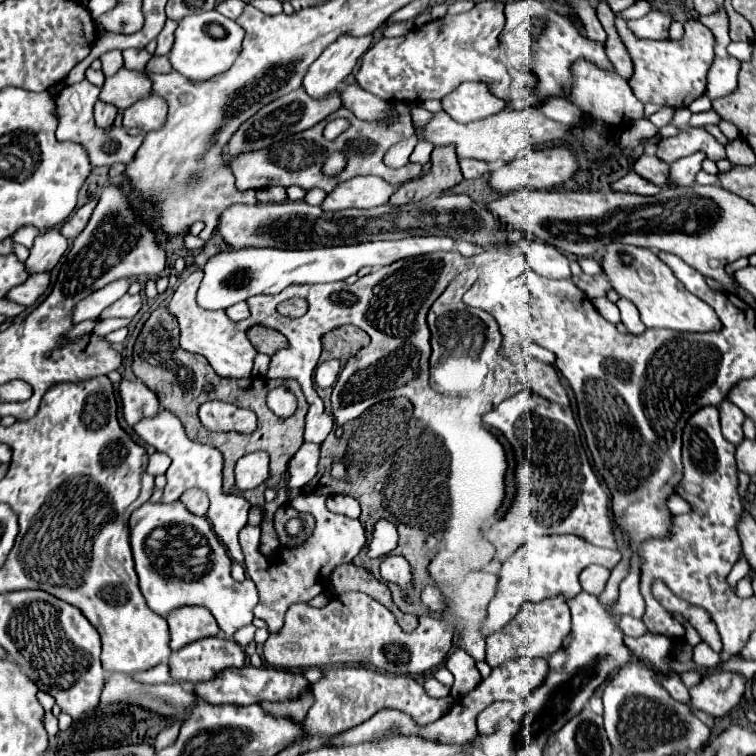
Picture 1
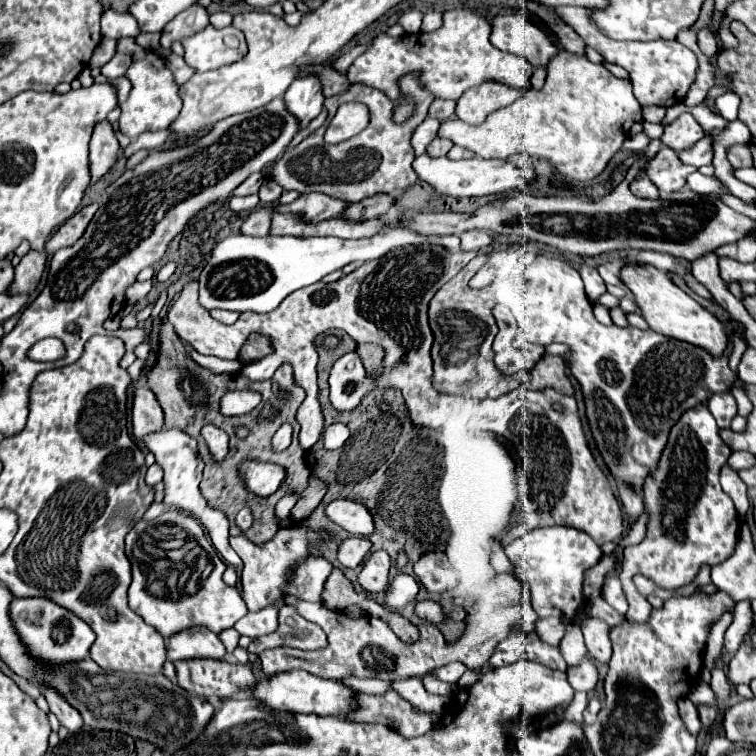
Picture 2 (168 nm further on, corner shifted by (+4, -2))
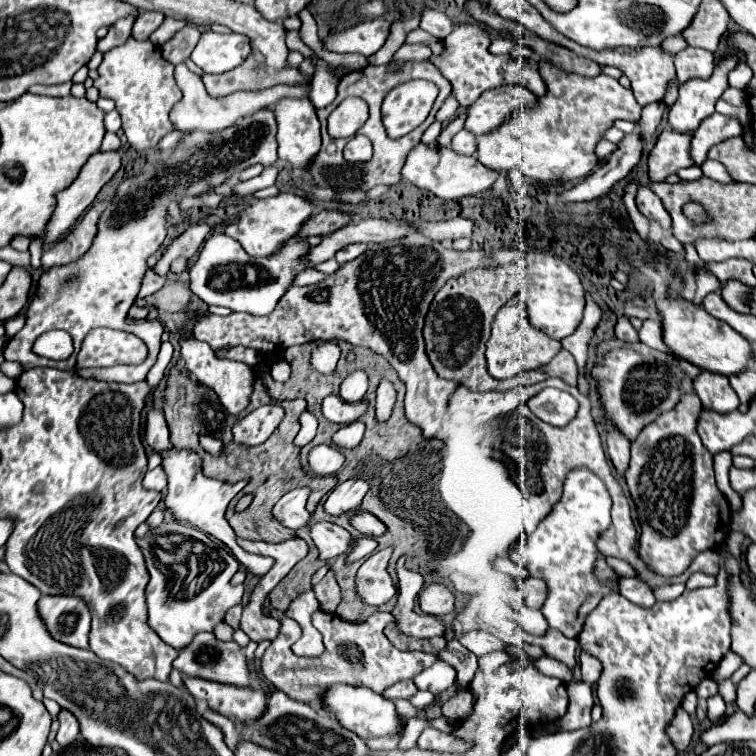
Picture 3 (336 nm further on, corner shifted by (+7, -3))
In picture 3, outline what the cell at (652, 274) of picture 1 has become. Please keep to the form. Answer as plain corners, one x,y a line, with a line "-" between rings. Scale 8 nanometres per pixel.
674,296
674,300
672,298
656,300
656,308
662,314
664,342
676,356
680,356
682,360
688,360
698,368
712,370
722,376
734,376
748,370
752,360
752,344
744,340
744,336
740,336
728,324
704,312
702,306
696,306
690,300

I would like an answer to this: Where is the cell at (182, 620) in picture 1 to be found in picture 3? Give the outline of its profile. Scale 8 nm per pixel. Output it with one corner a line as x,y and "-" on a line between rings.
210,632
196,634
192,644
180,650
178,658
174,660
174,668
178,668
186,676
196,676
196,678
204,678
204,680
212,680
212,682
220,682
228,686
238,686
238,688
248,688
252,680
248,658
244,656
242,646
238,646
234,640
222,642

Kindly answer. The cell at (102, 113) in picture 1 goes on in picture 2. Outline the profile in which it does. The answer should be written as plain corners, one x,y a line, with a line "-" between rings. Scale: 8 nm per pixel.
107,119
95,123
93,137
89,141
89,161
91,161
91,183
105,175
117,159
119,141
113,133
113,127

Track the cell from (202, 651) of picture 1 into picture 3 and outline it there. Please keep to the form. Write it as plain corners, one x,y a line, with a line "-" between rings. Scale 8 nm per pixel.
184,678
184,684
194,698
206,700
214,712
234,718
236,724
254,722
264,714
266,694
262,690
234,688
200,678

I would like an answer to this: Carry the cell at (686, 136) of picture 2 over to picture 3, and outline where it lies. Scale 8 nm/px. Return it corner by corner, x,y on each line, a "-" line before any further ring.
726,52
710,78
690,78
680,86
680,96
672,104
668,114
670,128
678,132
694,132
702,118
708,118
714,112
714,100
722,96
728,88
728,72
736,68
740,58
734,52

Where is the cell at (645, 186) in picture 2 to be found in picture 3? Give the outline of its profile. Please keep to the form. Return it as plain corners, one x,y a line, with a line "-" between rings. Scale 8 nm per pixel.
640,186
640,188
638,188
636,204
638,204
638,210
640,210
648,220
658,222
664,230
670,230
670,228
672,228
670,216
668,216
668,212
666,212
666,208
662,206
662,200
660,200
648,186

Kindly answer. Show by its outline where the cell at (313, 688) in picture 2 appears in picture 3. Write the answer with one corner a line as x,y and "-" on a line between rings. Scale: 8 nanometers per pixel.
344,684
332,686
324,696
324,708
328,712
334,712
340,720
340,724
352,732
356,732
360,738
378,738
378,736
392,736
402,732
404,720
400,720
394,702
386,700
384,696
368,690
368,688
352,688

